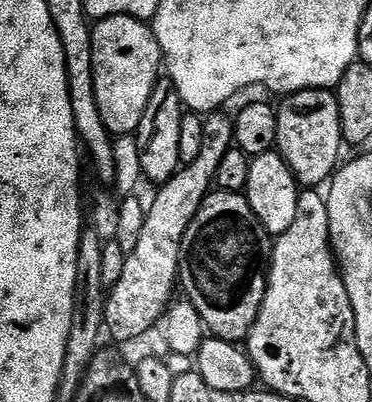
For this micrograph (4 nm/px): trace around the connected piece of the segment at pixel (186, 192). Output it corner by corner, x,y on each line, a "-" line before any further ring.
214,111
208,114
204,118
205,139
199,157
189,165
178,168
177,172
173,174
173,178
158,188
160,190
157,193
157,198
151,203
148,202
143,227
141,227
135,249
124,258
125,266
122,267
117,282
114,283
113,287
111,285
107,293
104,328
115,340
133,341
136,337
143,336
156,321
158,324
164,318
166,309
174,300
173,289
175,293
175,286
178,284
177,268
179,267
181,240
191,223
191,219
199,211
201,204
205,202
205,198
214,184
217,168
219,163
223,161
223,155
227,155
227,151
234,148
233,123
234,118
230,114
228,117
225,111

